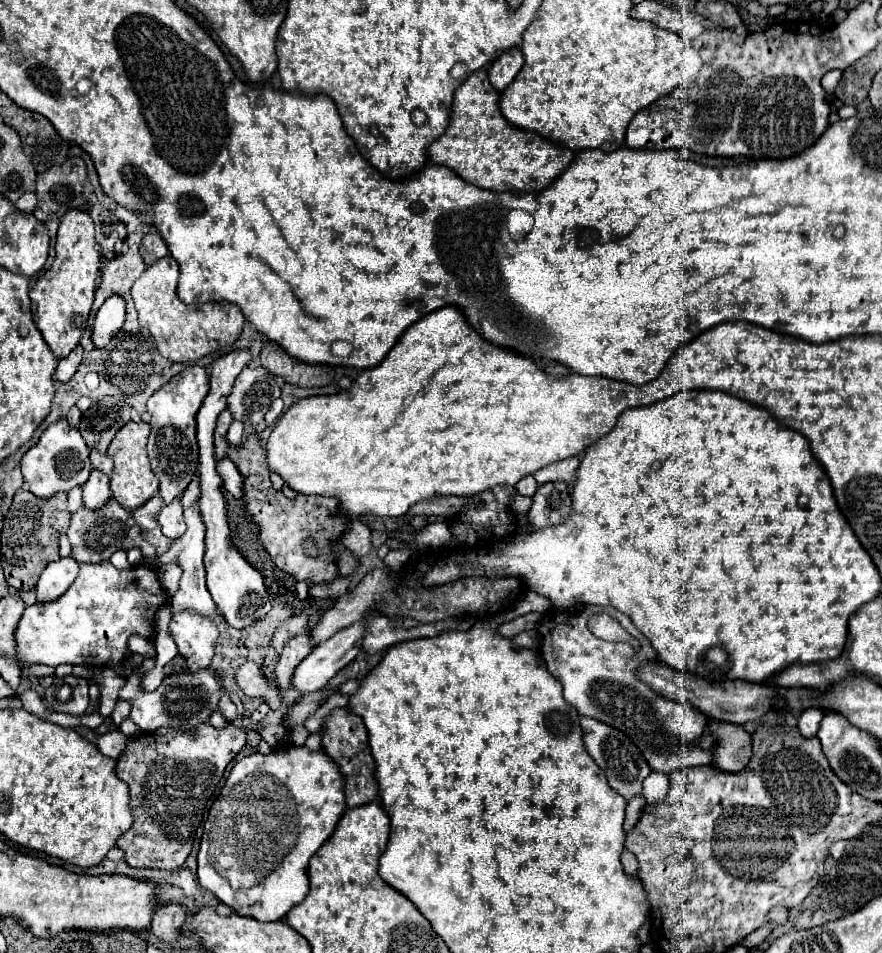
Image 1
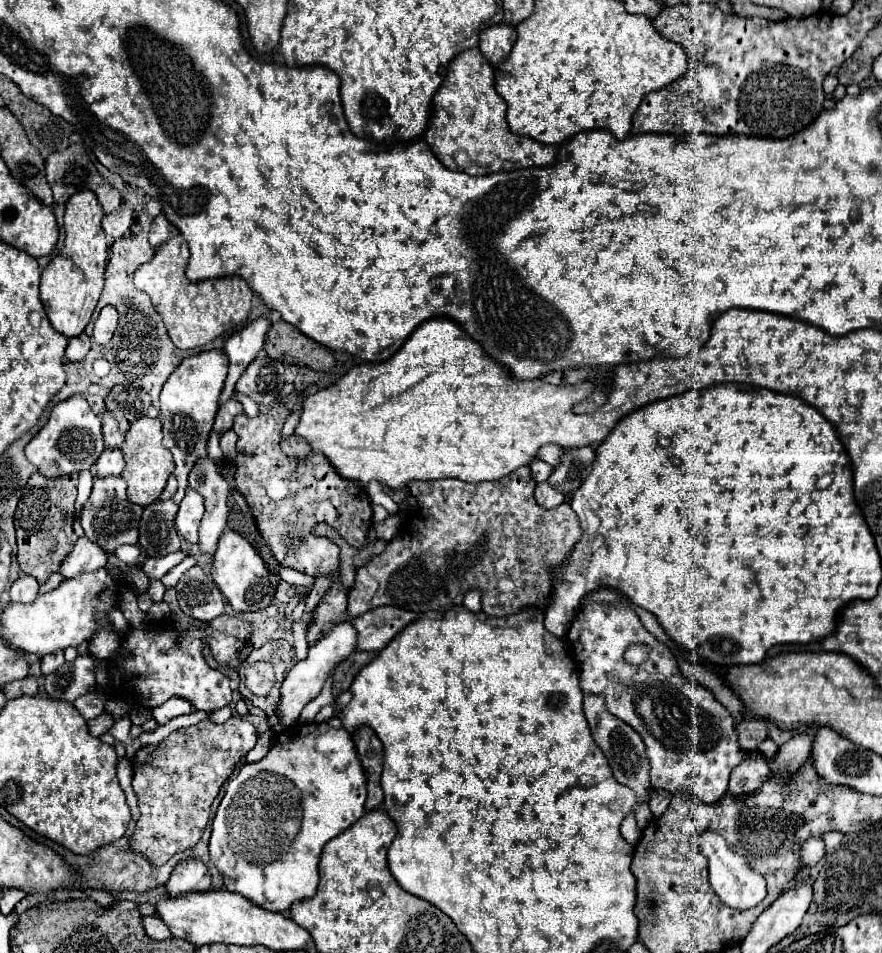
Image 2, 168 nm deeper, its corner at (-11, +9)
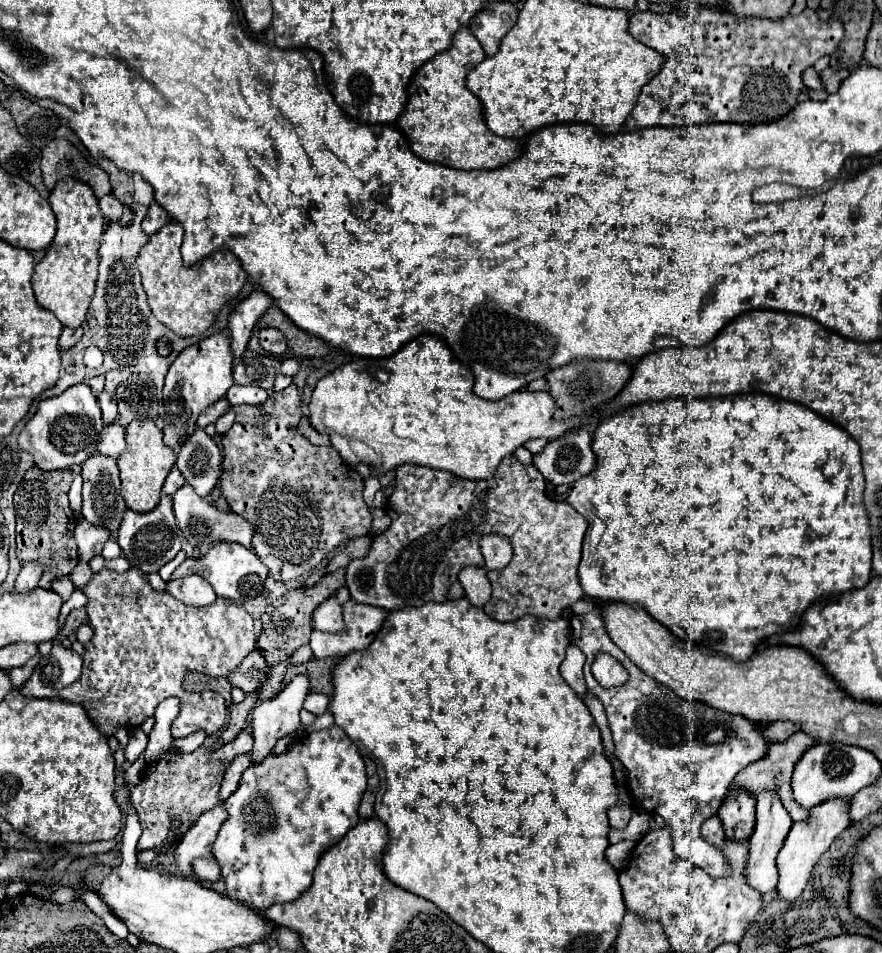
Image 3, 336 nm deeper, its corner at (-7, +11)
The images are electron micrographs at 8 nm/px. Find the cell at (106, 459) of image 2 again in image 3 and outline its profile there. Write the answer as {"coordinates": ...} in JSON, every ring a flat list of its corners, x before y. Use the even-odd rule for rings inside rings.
{"coordinates":[[117,422,105,426,101,432,101,438,97,442,99,454,119,458,123,454,123,448,125,448,125,430]]}

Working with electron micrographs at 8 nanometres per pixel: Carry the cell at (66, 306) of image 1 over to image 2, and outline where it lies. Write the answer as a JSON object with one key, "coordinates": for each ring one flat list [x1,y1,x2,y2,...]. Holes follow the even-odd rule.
{"coordinates":[[91,190,73,194,65,204,65,244,41,274,41,302,51,326,67,338,79,336,89,324,103,290,103,272,109,256,107,236,101,228,103,210]]}

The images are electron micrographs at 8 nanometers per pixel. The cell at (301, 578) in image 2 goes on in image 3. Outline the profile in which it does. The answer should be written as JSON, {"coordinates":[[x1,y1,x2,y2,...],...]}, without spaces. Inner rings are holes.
{"coordinates":[[189,484,181,486,175,494,173,494,173,510,175,510,175,518,177,518,177,526,183,530,185,540,193,546,201,546,203,542,221,542,221,540,231,540,231,542,239,542,245,548,253,548,251,546,251,538,253,538,253,530,249,526,247,520,243,520,237,514,227,514,227,512,219,512,215,506,211,506,207,500,203,500,201,496,197,496,193,492,193,488]]}

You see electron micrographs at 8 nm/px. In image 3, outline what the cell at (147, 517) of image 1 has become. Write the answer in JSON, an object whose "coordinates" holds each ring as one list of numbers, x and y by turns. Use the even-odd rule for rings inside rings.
{"coordinates":[[173,468,173,470,169,472,165,484,163,484,163,494,175,494,183,484,185,484,185,480,183,480,181,472,179,472,177,468]]}

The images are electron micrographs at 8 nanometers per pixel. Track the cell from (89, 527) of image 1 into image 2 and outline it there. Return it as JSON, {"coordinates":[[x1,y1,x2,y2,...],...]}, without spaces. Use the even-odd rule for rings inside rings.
{"coordinates":[[95,476,91,496,81,512,81,526,85,530,85,536,109,552,113,552,121,544,137,544,139,518,143,514,143,508,127,500,125,488,127,484,121,476]]}

